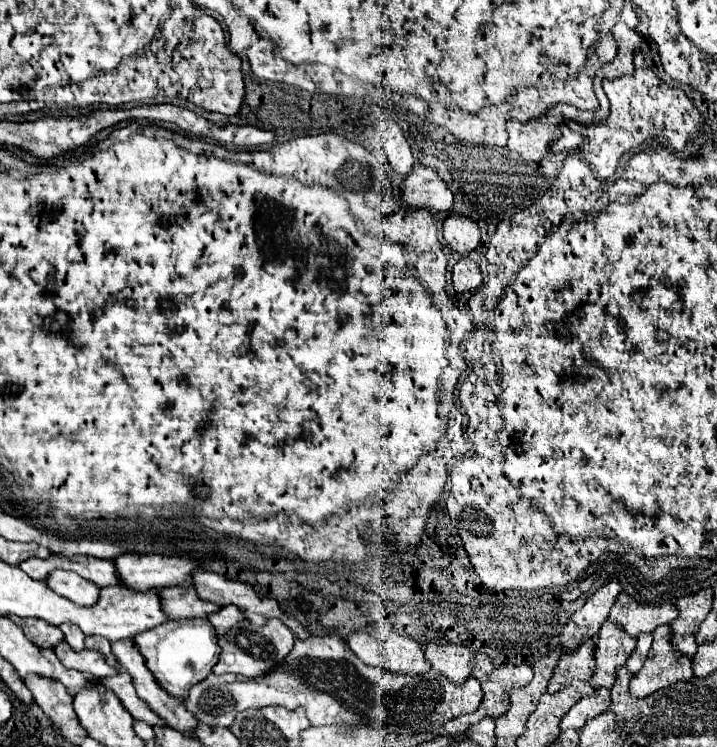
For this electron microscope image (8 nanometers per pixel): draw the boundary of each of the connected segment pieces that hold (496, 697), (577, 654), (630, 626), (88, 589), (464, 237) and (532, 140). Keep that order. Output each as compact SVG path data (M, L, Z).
M524 662L518 665L502 665L490 675L480 675L478 681L482 685L484 699L478 713L486 713L492 717L502 715L502 711L506 711L506 707L510 705L510 691L514 687L524 687L526 683L530 683L533 675L532 667Z
M582 641L574 651L564 653L554 669L548 689L558 691L574 679L588 681L594 671L594 641Z
M620 593L612 611L610 621L618 621L624 631L638 637L640 633L652 633L662 623L672 623L678 617L678 609L672 601L662 601L660 605L642 605L628 593Z
M54 569L46 581L46 585L56 591L58 595L84 605L84 607L92 607L96 605L98 597L100 597L100 587L84 577L80 577L74 571L64 571L64 569Z
M450 215L444 221L444 239L452 251L466 257L480 243L480 229L472 219L464 215Z
M546 113L538 119L530 119L521 123L517 119L509 119L506 123L508 133L508 149L532 159L532 153L548 151L552 141L552 117L554 113Z

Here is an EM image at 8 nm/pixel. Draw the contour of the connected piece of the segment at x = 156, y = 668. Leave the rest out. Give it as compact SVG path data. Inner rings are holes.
M180 619L180 621L166 621L150 631L144 631L136 635L136 645L140 647L146 665L170 691L170 695L184 699L186 691L206 679L212 673L212 667L218 663L220 657L220 647L218 647L218 637L214 627L210 625L208 619Z

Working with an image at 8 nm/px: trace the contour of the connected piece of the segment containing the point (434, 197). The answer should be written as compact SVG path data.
M414 163L402 183L402 201L410 207L444 213L452 207L452 193L436 171L422 163Z

